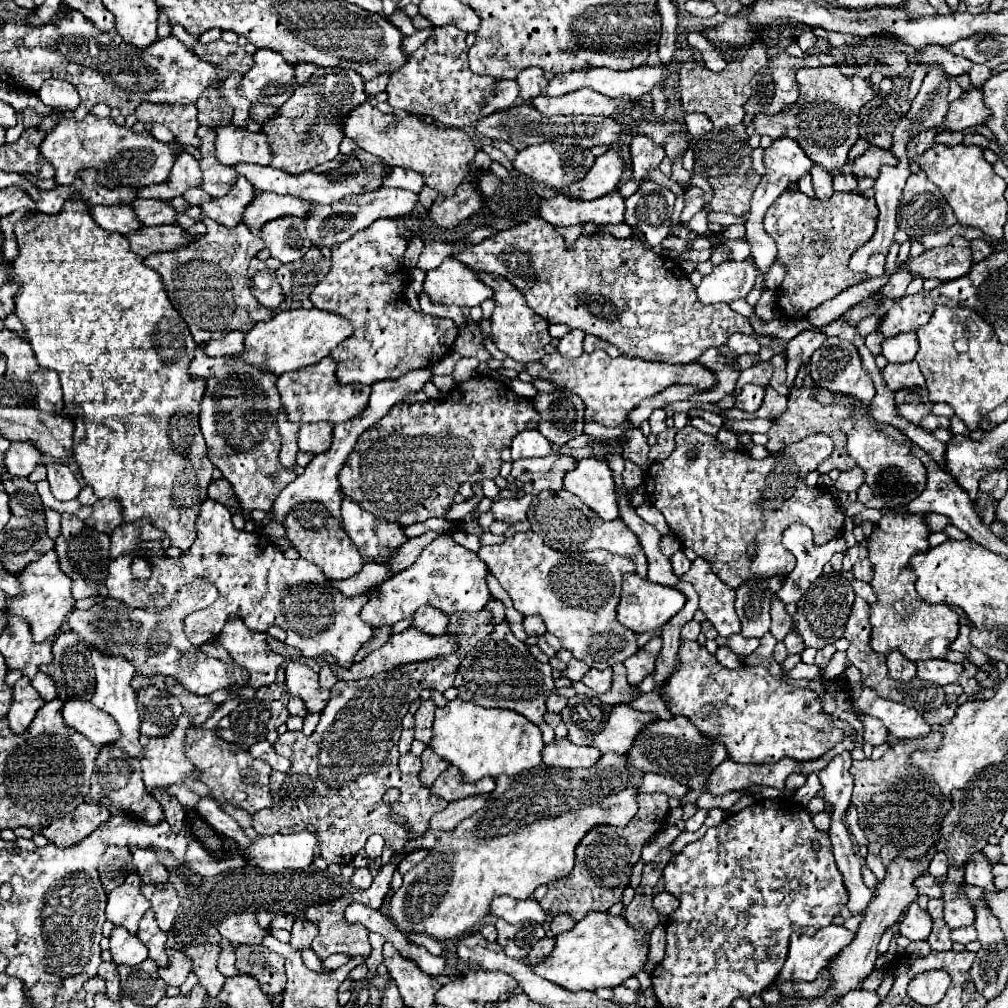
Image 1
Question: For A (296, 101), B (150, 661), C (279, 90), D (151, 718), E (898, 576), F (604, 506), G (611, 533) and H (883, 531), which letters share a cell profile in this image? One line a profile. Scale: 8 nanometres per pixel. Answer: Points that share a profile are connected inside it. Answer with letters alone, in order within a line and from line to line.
A
B
C
D
E H
F
G

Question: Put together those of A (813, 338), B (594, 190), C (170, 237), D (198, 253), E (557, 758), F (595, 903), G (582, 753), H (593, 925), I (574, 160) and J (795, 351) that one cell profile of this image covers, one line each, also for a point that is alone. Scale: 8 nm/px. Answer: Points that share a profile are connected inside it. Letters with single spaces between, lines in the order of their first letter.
A J
B
C
D
E G
F
H
I

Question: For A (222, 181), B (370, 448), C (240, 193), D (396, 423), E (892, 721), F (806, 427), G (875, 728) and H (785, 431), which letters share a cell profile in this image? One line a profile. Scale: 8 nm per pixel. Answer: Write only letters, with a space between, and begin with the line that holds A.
A
B D
C
E
F H
G

